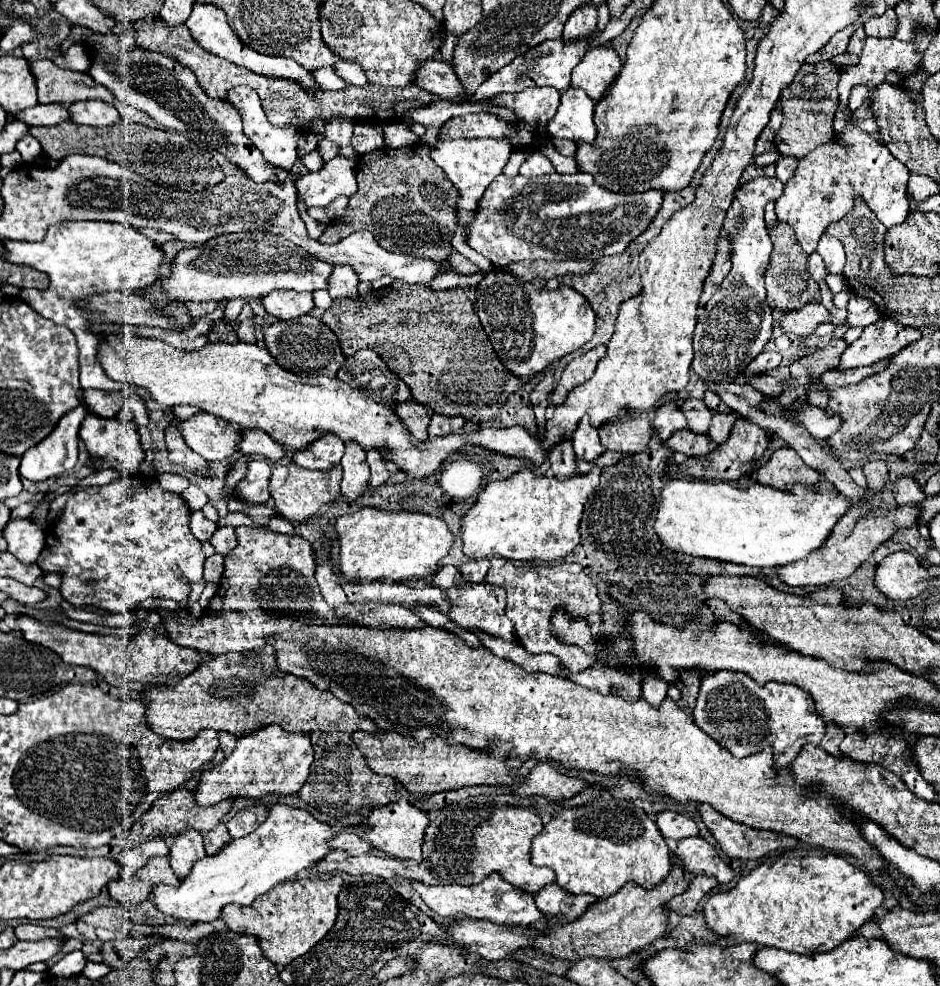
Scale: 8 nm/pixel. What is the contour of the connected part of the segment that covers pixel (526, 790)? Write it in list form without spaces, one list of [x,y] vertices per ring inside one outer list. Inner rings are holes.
[[[539,761],[529,773],[529,777],[515,789],[515,793],[521,797],[543,795],[543,797],[551,797],[551,801],[563,801],[583,791],[585,785],[587,783],[583,779],[563,775],[551,763]]]

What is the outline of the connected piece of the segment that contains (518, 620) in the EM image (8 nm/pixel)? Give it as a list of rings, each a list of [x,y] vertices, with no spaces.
[[[493,557],[491,559],[491,569],[485,577],[487,583],[503,587],[507,593],[507,607],[505,615],[513,621],[515,633],[519,637],[519,643],[529,651],[529,653],[553,653],[557,655],[569,671],[583,671],[583,667],[589,667],[593,661],[583,655],[580,647],[569,647],[563,645],[553,633],[551,633],[551,623],[547,617],[557,607],[563,607],[571,613],[579,613],[587,617],[591,623],[593,633],[601,633],[601,599],[599,591],[593,585],[593,581],[583,573],[583,567],[577,563],[557,563],[557,565],[517,565],[511,563],[503,557]]]

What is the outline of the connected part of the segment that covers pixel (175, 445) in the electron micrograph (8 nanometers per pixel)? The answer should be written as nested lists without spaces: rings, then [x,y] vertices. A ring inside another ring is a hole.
[[[177,419],[171,421],[171,425],[167,427],[167,433],[165,433],[165,441],[167,441],[167,449],[169,449],[169,459],[173,463],[177,463],[177,465],[187,467],[191,473],[209,475],[209,471],[205,467],[205,459],[199,457],[193,449],[189,449],[185,445],[185,441],[179,437],[179,433],[175,429],[175,423],[177,423]]]

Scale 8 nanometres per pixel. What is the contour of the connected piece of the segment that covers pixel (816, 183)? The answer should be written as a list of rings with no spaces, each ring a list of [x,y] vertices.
[[[847,125],[843,129],[843,141],[851,143],[847,151],[841,149],[839,143],[823,145],[823,149],[815,149],[815,153],[809,153],[803,161],[799,161],[795,175],[785,185],[785,193],[775,201],[777,219],[791,225],[805,253],[815,251],[827,225],[839,221],[851,209],[855,197],[863,197],[885,227],[899,225],[909,215],[907,183],[911,173],[907,165],[895,159],[871,133],[859,127]]]

